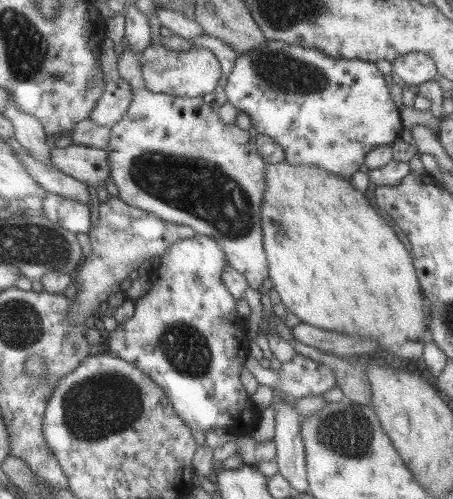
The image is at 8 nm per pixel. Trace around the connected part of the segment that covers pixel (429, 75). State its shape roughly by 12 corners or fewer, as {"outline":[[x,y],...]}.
{"outline":[[408,52],[391,62],[400,84],[415,88],[435,80],[434,61]]}

